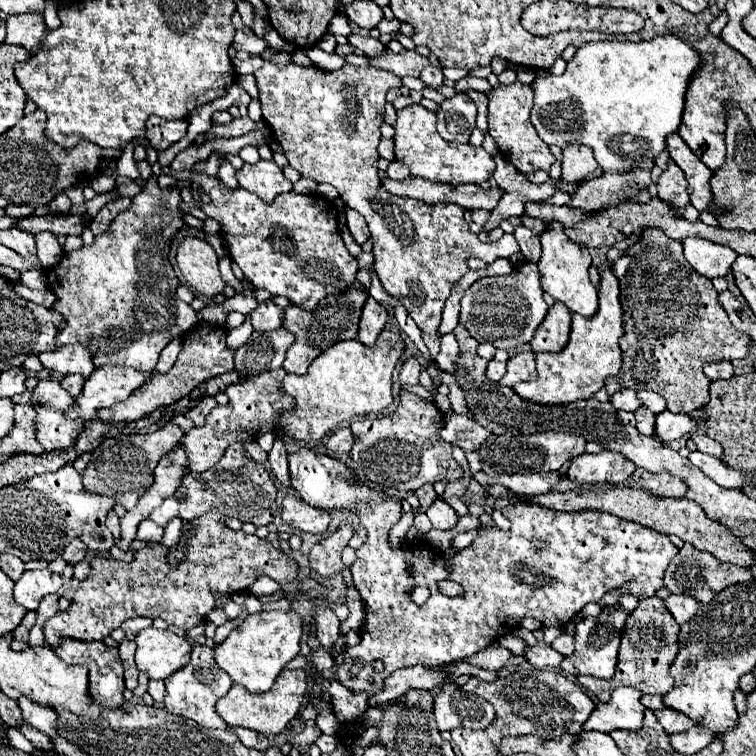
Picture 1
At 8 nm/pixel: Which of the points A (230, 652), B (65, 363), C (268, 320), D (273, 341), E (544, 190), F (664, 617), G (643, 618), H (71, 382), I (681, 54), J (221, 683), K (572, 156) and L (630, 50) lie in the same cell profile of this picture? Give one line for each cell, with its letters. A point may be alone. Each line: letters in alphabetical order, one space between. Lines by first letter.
A
B
C
D
E
F G
H
I L
J
K

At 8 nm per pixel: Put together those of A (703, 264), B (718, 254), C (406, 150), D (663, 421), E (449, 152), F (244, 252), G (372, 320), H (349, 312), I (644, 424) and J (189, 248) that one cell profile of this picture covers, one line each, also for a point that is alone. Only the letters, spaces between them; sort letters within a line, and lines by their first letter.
A B
C E
D
F
G
H
I
J

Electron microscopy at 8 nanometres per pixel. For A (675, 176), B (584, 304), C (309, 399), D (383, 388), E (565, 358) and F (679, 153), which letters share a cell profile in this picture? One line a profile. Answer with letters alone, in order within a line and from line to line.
A
B
C D
E
F

